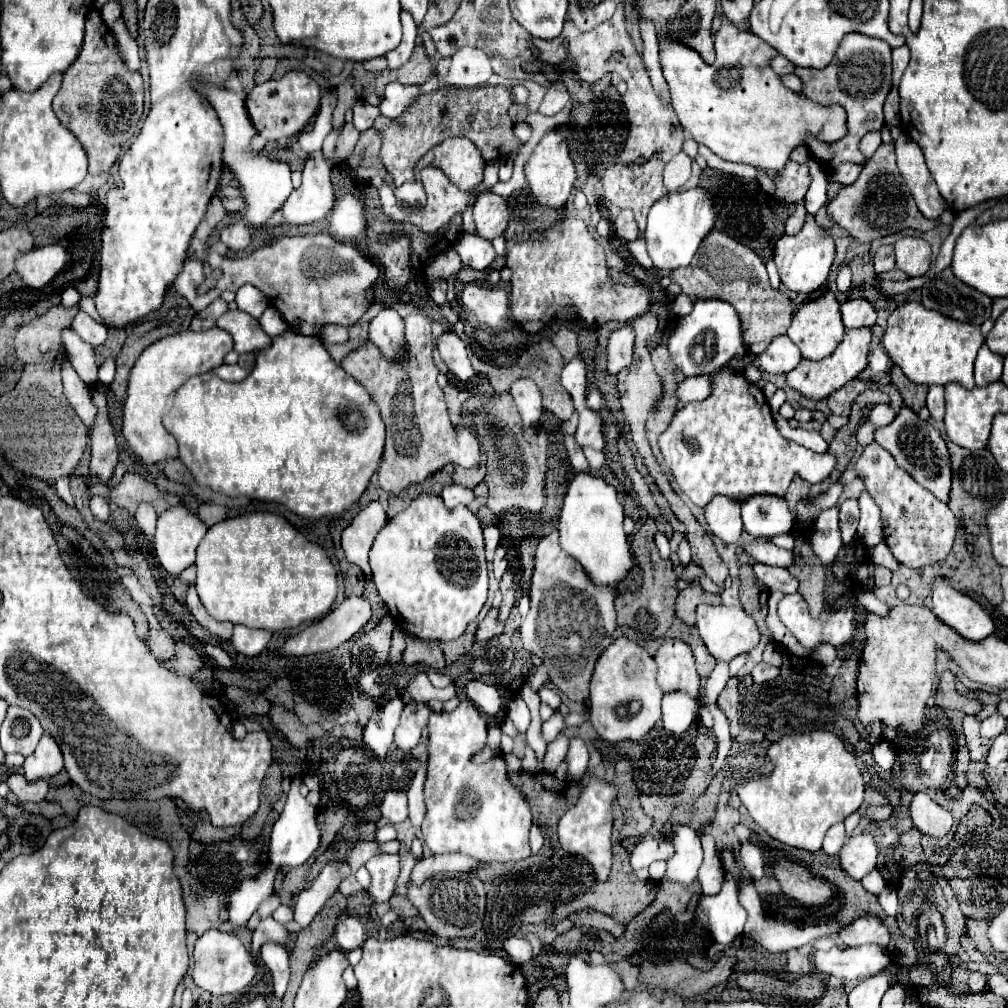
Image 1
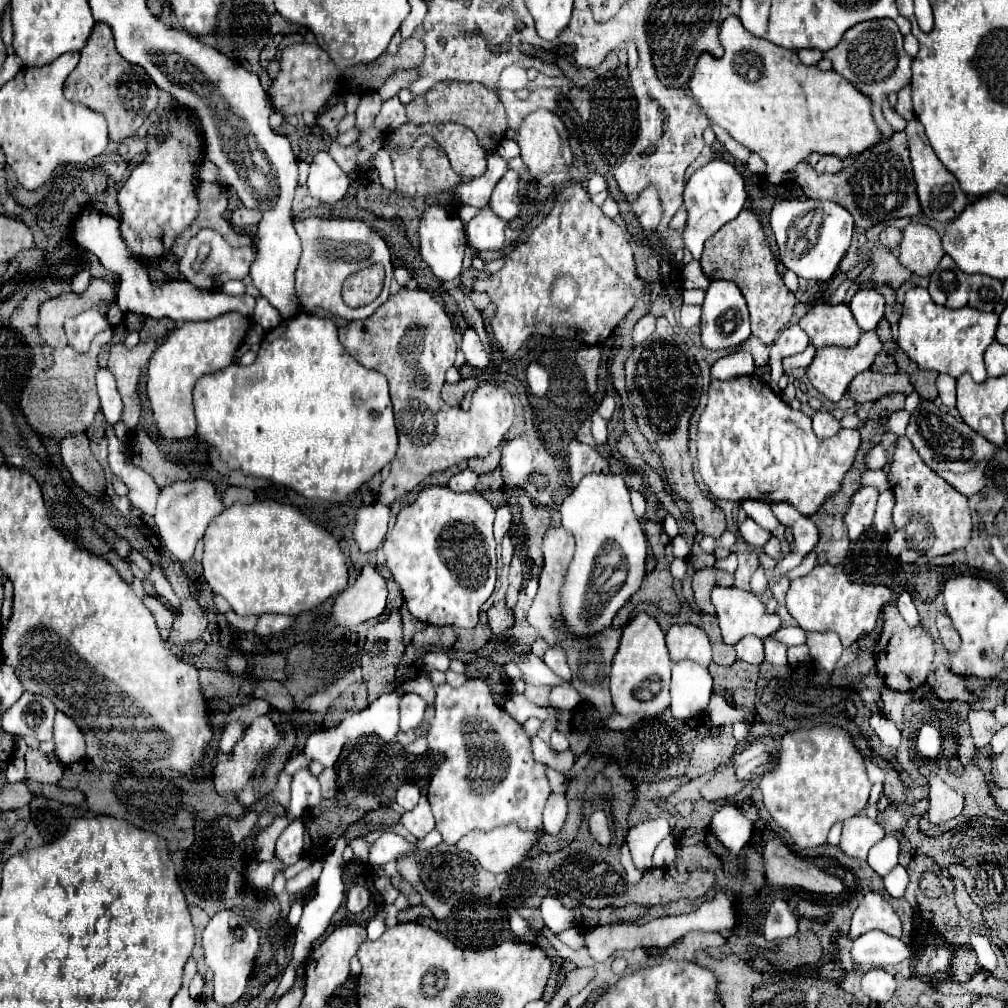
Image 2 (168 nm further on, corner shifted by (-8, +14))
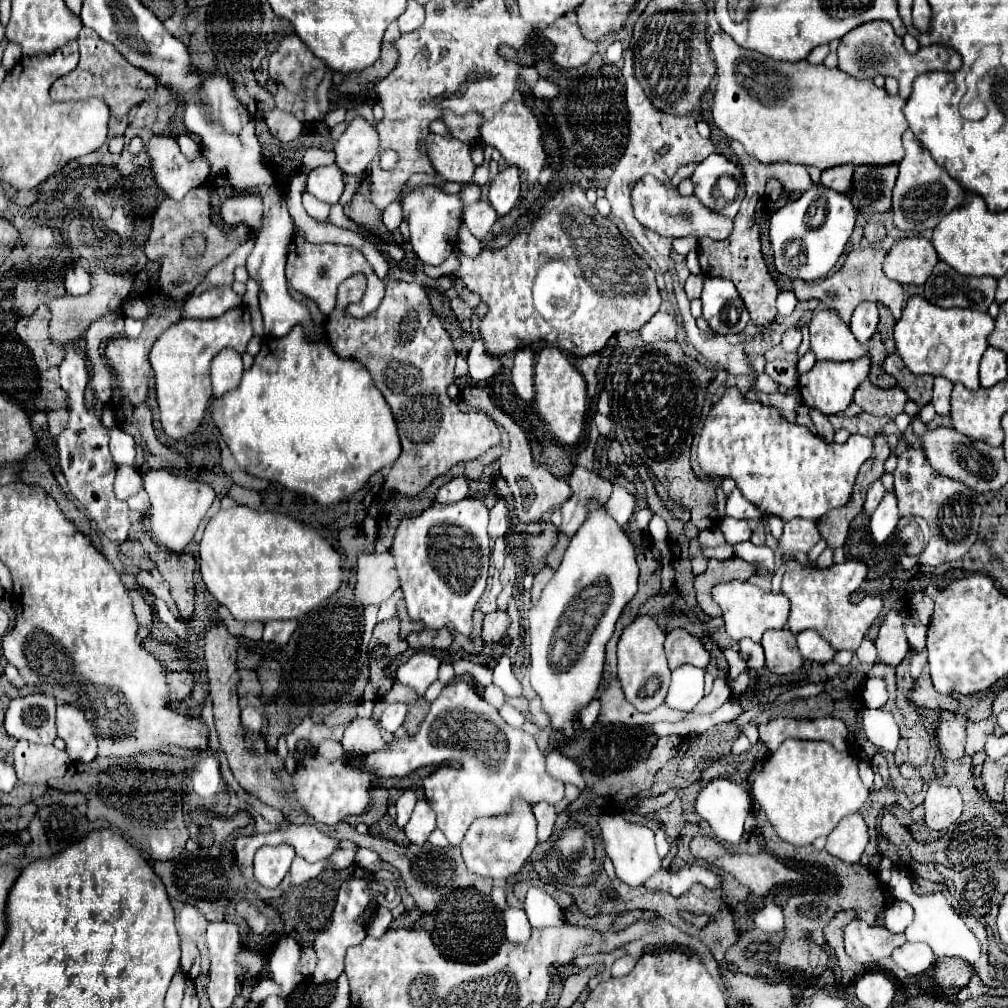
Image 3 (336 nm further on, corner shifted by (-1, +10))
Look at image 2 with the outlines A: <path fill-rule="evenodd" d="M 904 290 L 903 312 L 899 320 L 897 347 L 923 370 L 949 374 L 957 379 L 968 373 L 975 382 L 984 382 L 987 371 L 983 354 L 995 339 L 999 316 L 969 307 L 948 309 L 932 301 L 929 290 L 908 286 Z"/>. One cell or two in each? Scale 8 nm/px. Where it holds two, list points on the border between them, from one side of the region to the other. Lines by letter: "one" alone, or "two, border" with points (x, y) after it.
A: one

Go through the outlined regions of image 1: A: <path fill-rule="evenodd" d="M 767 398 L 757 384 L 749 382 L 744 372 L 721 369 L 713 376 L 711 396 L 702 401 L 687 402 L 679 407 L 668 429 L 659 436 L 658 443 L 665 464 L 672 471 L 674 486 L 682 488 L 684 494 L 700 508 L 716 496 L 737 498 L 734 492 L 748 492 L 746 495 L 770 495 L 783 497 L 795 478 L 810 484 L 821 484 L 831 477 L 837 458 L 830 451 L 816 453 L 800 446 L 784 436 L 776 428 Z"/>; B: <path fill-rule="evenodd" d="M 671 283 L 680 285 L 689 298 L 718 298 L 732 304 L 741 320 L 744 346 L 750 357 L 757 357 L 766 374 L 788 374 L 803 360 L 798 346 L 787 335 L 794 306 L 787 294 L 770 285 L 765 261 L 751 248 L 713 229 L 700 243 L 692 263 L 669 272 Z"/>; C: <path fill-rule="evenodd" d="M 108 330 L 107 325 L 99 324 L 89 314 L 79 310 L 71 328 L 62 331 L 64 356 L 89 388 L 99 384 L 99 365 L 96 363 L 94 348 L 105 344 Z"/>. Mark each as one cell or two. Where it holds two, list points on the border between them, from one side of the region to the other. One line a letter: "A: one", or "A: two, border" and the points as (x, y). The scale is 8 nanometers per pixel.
A: one
B: two, border (786, 335), (777, 335), (756, 356)
C: two, border (71, 328), (82, 339), (93, 348)

